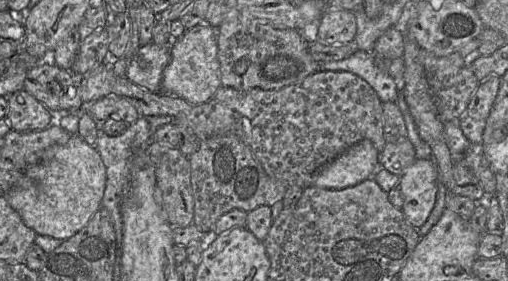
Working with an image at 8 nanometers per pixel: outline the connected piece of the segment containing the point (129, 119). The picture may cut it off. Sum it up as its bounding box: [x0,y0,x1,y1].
[85,95,144,126]

